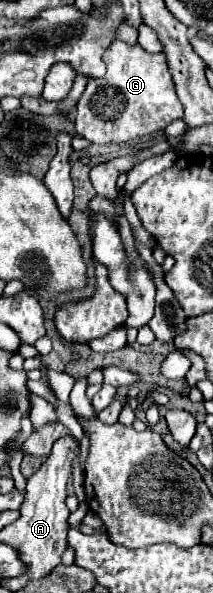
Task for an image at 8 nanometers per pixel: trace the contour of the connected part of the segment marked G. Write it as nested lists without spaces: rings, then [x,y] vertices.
[[[114,41],[104,53],[108,67],[102,79],[90,81],[76,105],[76,133],[96,145],[126,143],[142,135],[166,129],[172,121],[182,119],[182,103],[176,97],[174,81],[164,53],[148,53],[140,45]]]

